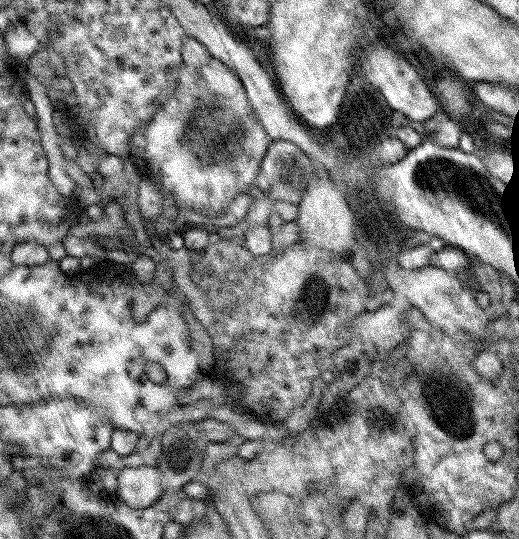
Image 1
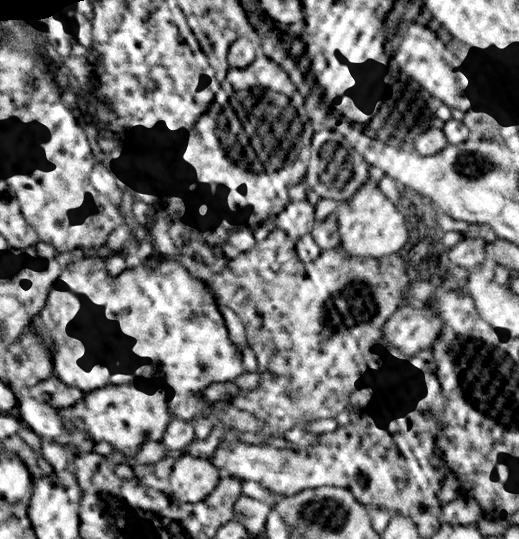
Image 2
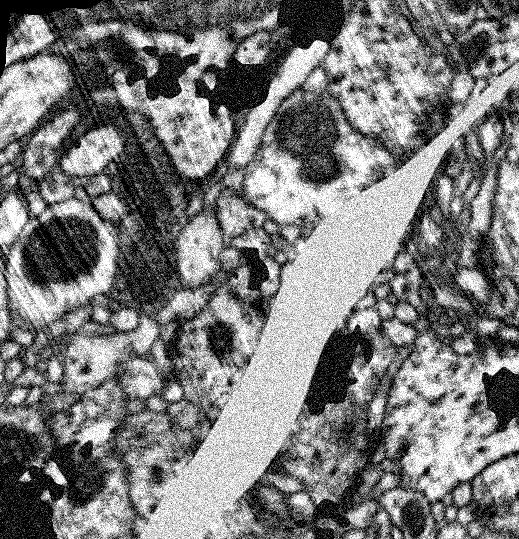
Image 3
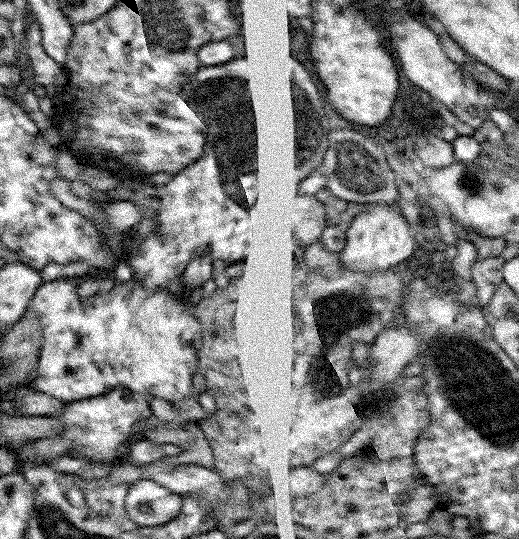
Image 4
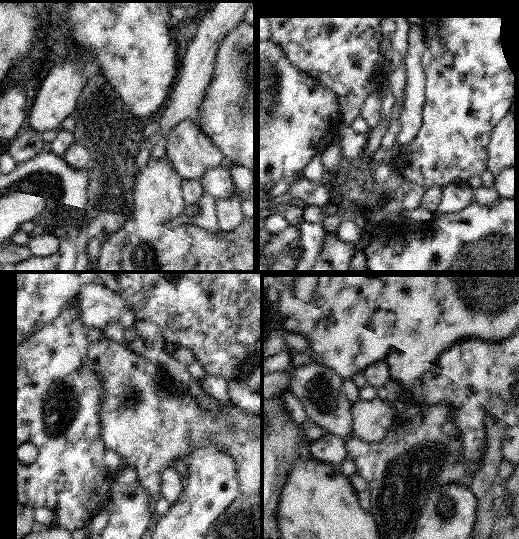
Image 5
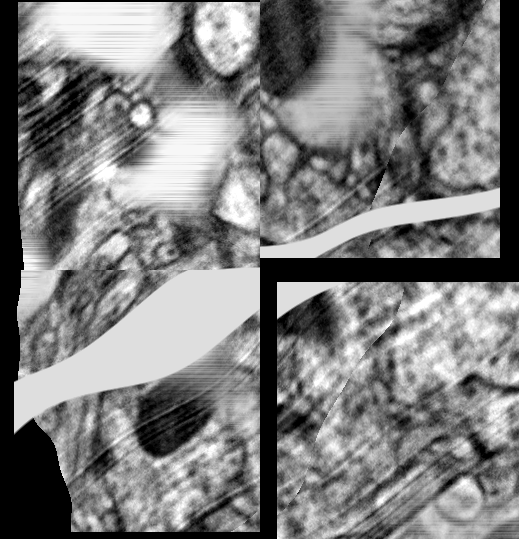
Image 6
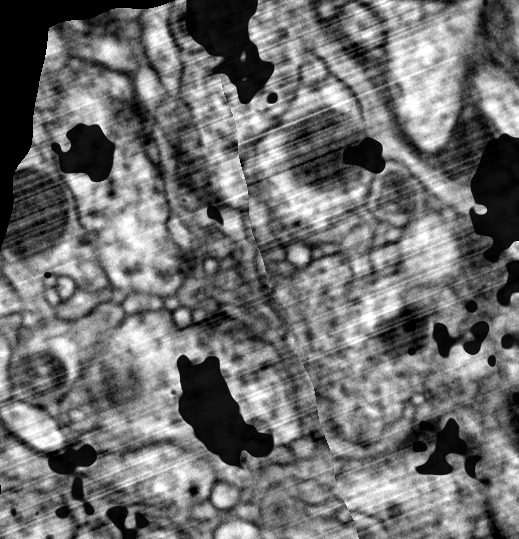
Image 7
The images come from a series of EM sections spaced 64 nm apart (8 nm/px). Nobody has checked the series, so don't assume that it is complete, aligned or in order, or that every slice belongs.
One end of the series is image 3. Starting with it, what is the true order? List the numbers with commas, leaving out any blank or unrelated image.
3, 5, 1, 7, 2, 6, 4

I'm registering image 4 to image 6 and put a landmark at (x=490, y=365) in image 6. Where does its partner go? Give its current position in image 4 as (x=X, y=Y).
(x=103, y=374)

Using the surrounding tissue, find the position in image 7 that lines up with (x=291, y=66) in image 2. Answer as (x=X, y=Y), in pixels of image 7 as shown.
(x=363, y=91)

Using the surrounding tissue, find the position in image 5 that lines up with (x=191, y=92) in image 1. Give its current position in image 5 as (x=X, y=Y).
(x=266, y=72)

